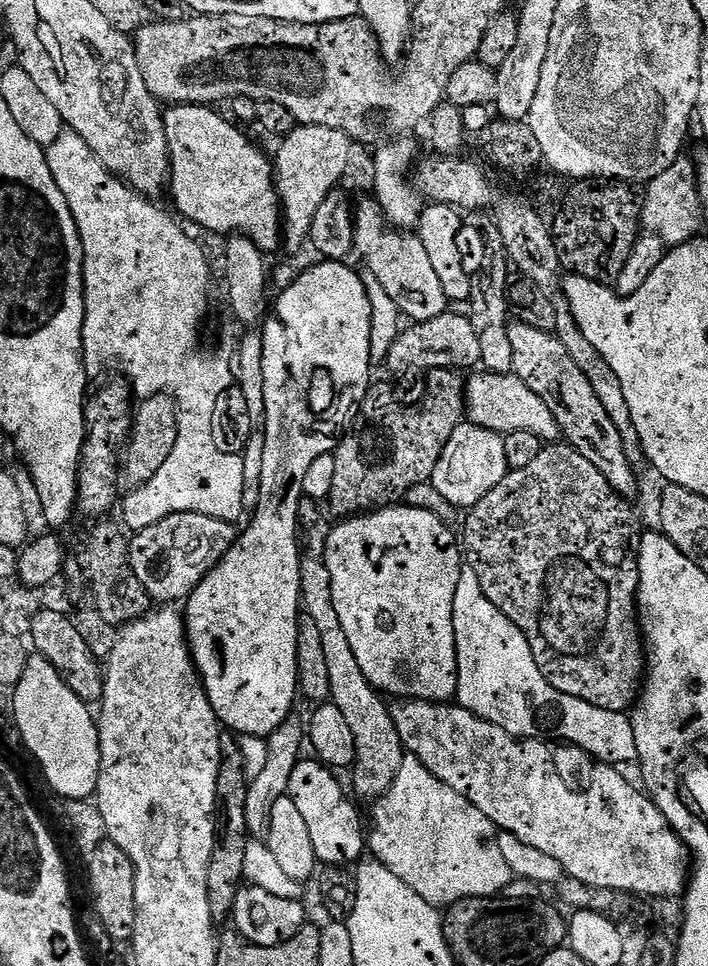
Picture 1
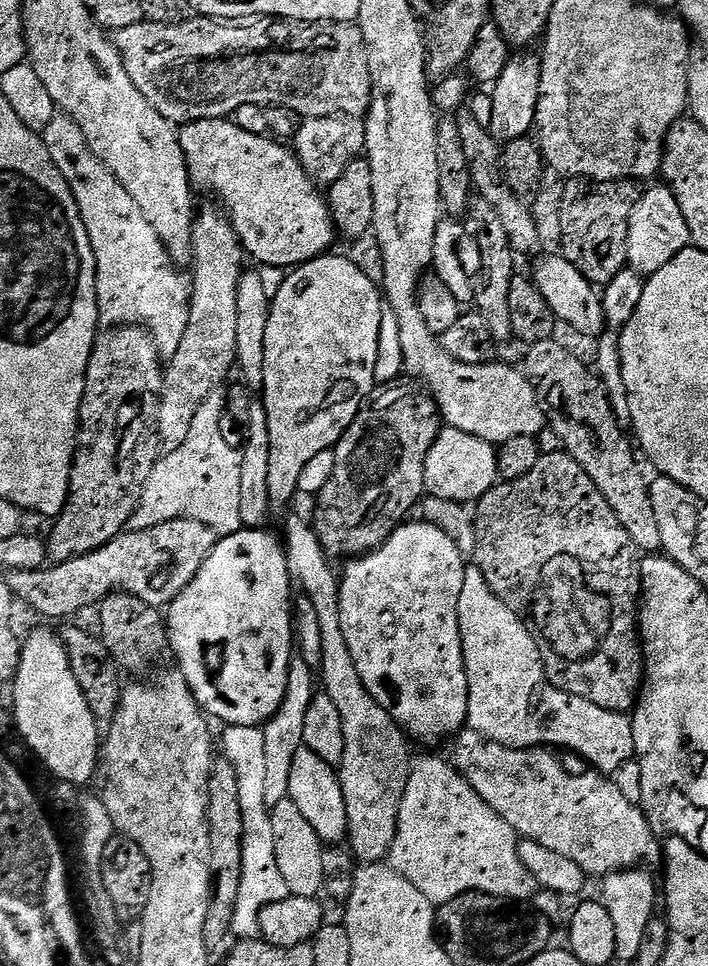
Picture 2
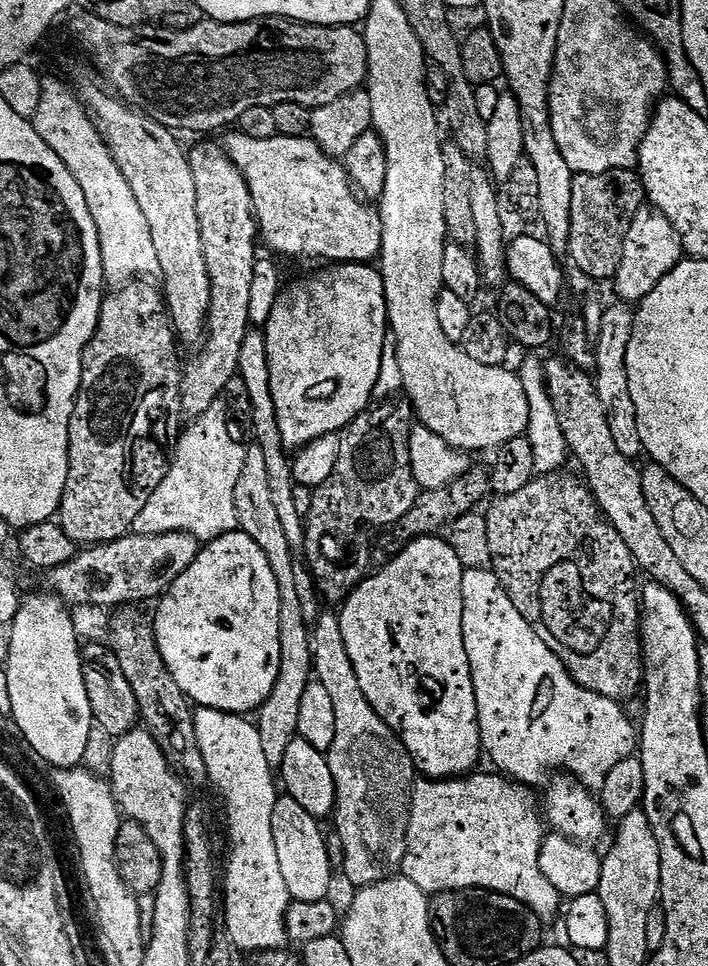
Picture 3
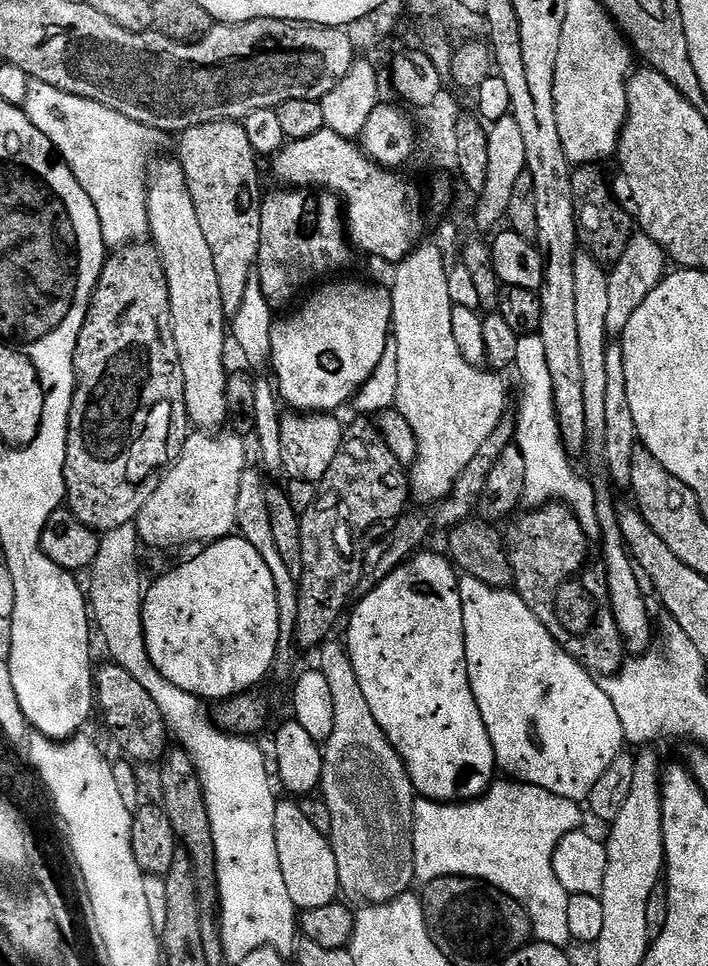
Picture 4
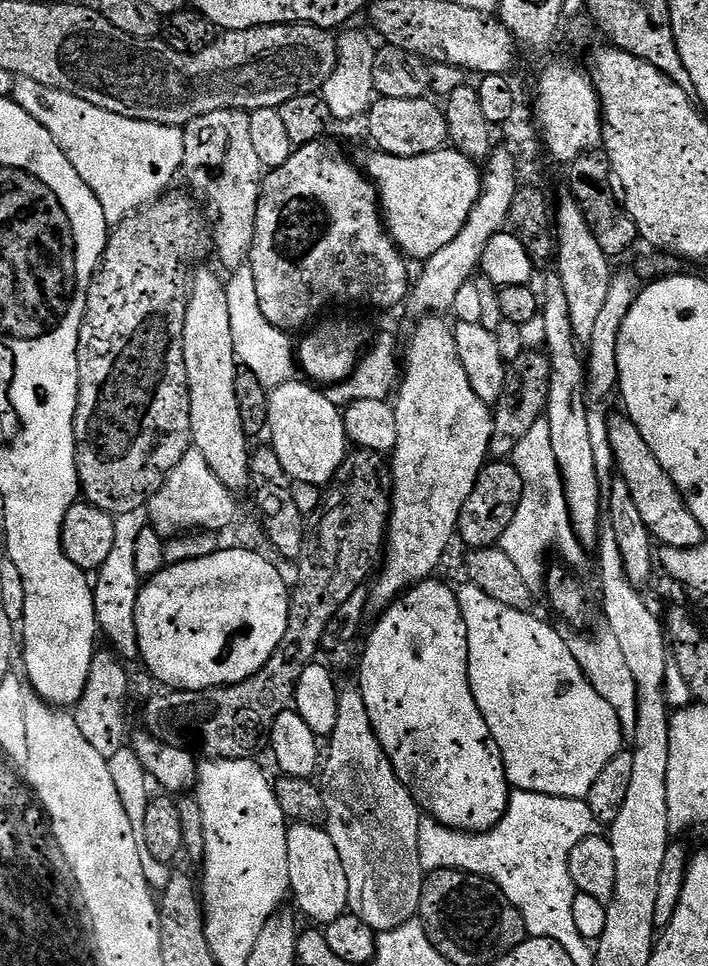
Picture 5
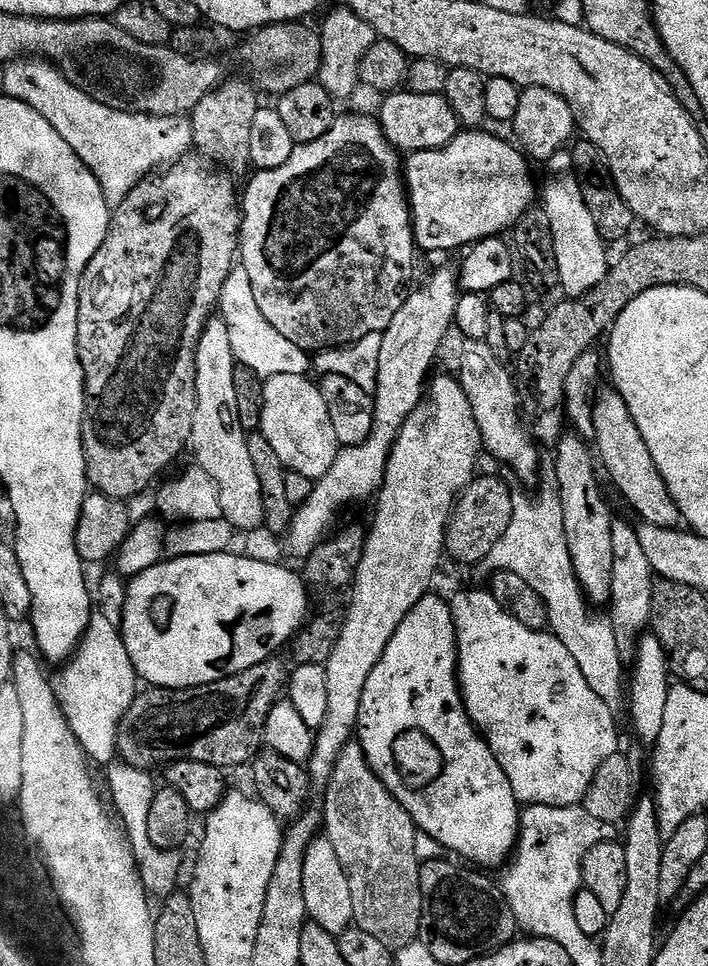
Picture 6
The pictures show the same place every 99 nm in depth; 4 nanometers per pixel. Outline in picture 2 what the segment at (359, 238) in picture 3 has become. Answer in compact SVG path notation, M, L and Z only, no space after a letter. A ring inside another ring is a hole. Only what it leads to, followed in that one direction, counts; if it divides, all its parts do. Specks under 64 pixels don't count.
M231 119L222 120L195 120L189 124L183 125L179 129L180 145L182 146L182 154L186 158L186 166L188 167L188 177L192 180L192 187L197 193L213 192L220 201L219 207L226 213L228 221L234 226L234 230L238 234L240 244L243 246L245 253L249 257L252 256L257 260L257 265L266 267L280 267L285 270L291 270L301 264L305 264L308 260L314 260L318 256L325 255L329 251L328 248L332 244L332 239L337 239L338 233L336 227L332 224L332 215L328 209L327 199L323 195L320 196L317 185L309 180L306 170L300 165L300 159L297 158L295 151L291 147L285 146L283 143L277 142L275 139L269 138L267 135L259 136L258 134L250 134L246 130L242 130Z

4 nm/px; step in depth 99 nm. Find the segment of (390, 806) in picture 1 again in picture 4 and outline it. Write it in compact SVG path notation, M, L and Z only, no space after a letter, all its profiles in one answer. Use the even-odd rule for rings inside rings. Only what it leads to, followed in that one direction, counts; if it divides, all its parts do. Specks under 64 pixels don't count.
M511 778L497 779L492 787L478 800L465 800L458 804L439 804L436 800L417 799L412 805L412 841L414 842L416 880L427 882L438 878L446 878L447 876L469 876L471 880L481 880L483 884L489 884L492 888L498 889L499 892L504 892L510 898L514 898L527 910L532 923L532 935L539 943L553 944L556 948L567 949L573 943L568 912L566 911L570 893L564 889L562 882L558 882L558 874L554 874L554 850L558 846L558 842L562 842L562 838L567 832L575 832L583 825L580 823L583 822L585 813L582 808L582 813L580 813L580 808L581 805L575 800L567 800L558 794L550 794L550 790L542 790L542 786L522 784L520 781Z

